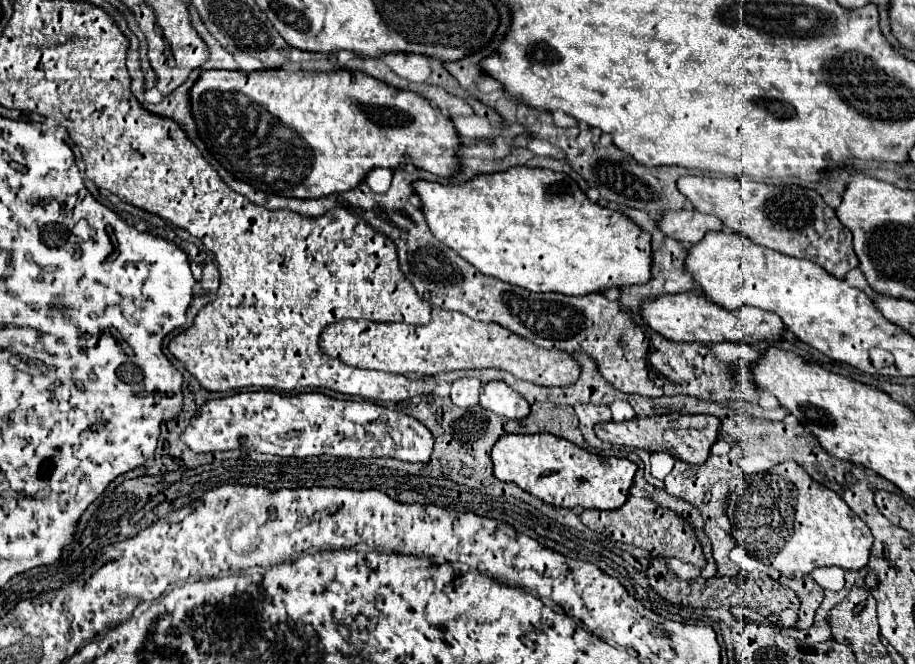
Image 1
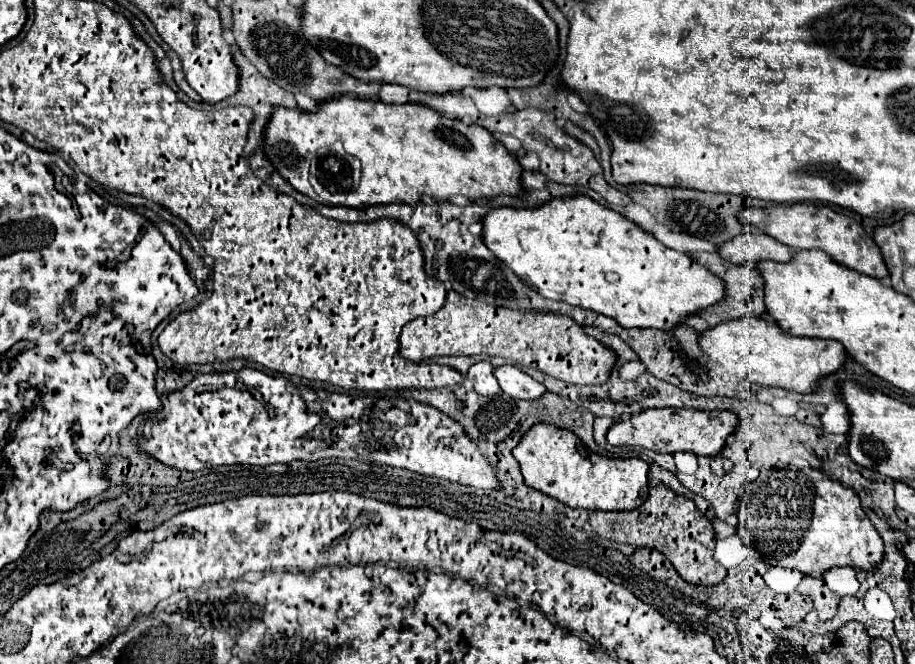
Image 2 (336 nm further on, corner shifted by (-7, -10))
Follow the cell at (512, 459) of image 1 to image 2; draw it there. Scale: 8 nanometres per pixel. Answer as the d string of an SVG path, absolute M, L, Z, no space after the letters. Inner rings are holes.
M535 424L525 432L521 442L513 448L513 456L521 466L525 484L557 498L571 508L585 510L635 510L649 494L647 474L649 464L639 458L611 460L605 456L589 454L581 440L551 424Z

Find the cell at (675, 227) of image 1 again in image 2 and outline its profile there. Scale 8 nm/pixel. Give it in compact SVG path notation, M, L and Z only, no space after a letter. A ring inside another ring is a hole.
M747 230L741 236L727 240L727 244L721 244L717 252L723 260L729 260L733 264L745 262L757 264L759 260L777 260L777 262L791 260L791 250L785 244L777 242L775 238L759 230Z

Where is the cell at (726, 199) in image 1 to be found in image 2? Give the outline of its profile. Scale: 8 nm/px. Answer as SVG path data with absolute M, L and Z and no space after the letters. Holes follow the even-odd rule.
M797 202L797 204L777 204L769 208L743 208L741 222L745 222L751 228L759 228L761 232L769 234L771 238L787 244L787 248L793 252L803 250L803 248L805 250L823 250L837 264L843 264L861 274L873 276L877 280L887 280L889 276L877 244L863 230L863 226L845 214L837 214L827 204Z

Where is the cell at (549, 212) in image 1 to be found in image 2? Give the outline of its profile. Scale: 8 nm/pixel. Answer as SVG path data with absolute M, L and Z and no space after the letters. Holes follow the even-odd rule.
M561 196L537 208L499 206L481 218L483 244L501 260L515 276L537 294L587 308L615 318L623 328L675 328L685 316L705 310L725 296L723 282L707 268L699 266L691 256L667 248L653 234L643 232L625 216L603 208L589 196Z

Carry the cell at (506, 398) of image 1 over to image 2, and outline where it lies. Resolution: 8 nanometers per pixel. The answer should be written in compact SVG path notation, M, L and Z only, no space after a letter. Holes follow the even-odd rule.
M501 366L495 370L499 386L503 394L519 398L519 400L539 400L547 390L543 384L529 378L517 366Z

